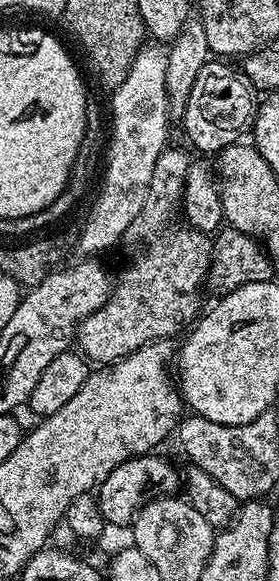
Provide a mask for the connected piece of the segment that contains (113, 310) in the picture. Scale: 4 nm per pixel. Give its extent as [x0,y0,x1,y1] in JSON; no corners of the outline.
[76,147,213,366]

